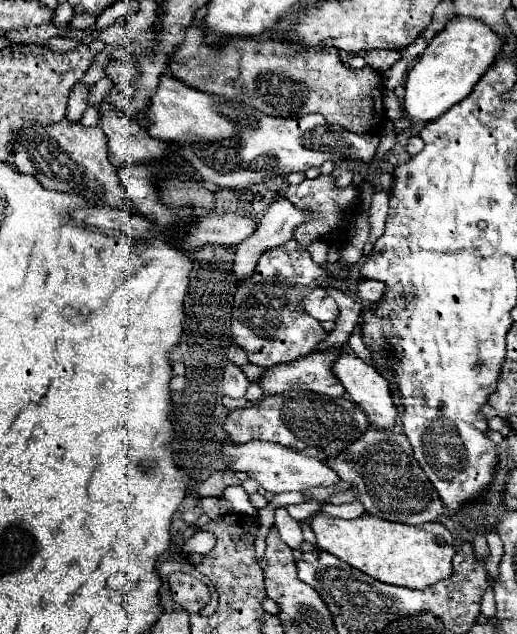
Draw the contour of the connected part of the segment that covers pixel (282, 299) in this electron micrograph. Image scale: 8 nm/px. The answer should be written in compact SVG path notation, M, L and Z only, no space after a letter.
M293 239L287 241L287 245L265 251L253 277L237 287L233 303L233 341L245 349L249 363L267 369L309 355L317 343L327 337L327 331L303 311L301 299L311 293L313 287L329 283L331 279L327 271L321 269L309 257L307 249L301 249Z

